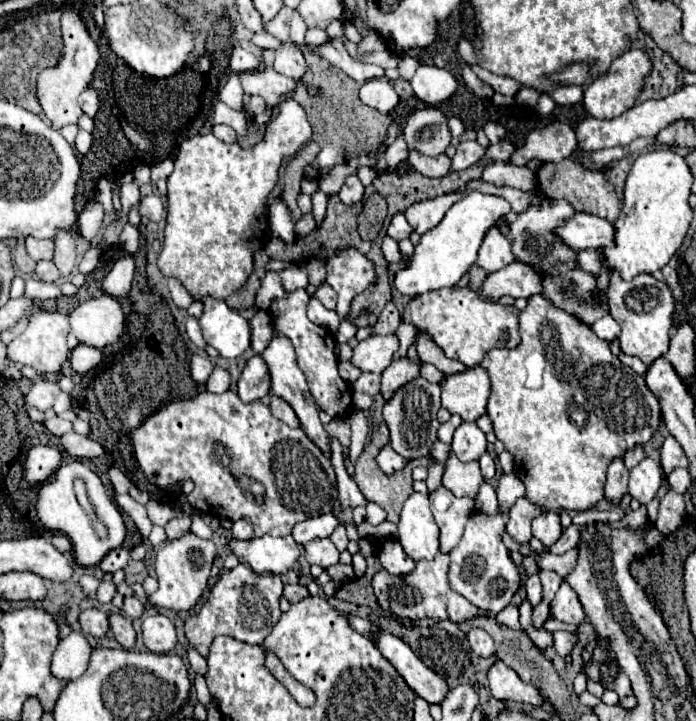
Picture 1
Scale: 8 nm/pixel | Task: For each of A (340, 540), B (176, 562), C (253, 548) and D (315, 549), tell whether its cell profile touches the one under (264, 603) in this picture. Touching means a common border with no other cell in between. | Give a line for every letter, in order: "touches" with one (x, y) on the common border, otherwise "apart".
A: apart
B: touches (200, 601)
C: touches (258, 572)
D: apart

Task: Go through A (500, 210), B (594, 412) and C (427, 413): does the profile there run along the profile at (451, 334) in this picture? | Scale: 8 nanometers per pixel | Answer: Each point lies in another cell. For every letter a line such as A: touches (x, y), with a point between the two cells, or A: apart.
A: touches (434, 289)
B: touches (510, 346)
C: apart

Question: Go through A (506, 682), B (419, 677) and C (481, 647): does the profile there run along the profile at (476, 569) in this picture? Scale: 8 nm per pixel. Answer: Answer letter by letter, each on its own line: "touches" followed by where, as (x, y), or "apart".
A: apart
B: apart
C: apart

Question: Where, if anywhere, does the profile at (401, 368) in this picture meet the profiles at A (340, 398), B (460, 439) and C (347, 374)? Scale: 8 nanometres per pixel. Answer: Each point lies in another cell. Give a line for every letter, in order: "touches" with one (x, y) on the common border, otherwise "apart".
A: apart
B: apart
C: apart

